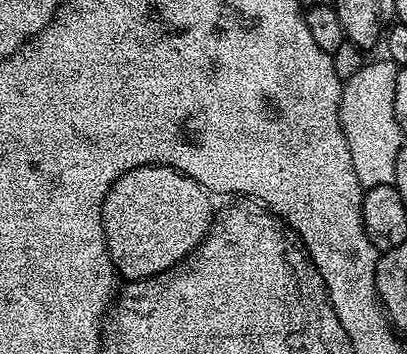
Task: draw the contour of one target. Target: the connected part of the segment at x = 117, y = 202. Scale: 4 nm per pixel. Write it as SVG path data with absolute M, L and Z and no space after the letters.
M133 167L118 176L101 209L107 252L118 278L148 279L180 263L207 236L213 218L210 197L204 184L178 167Z

